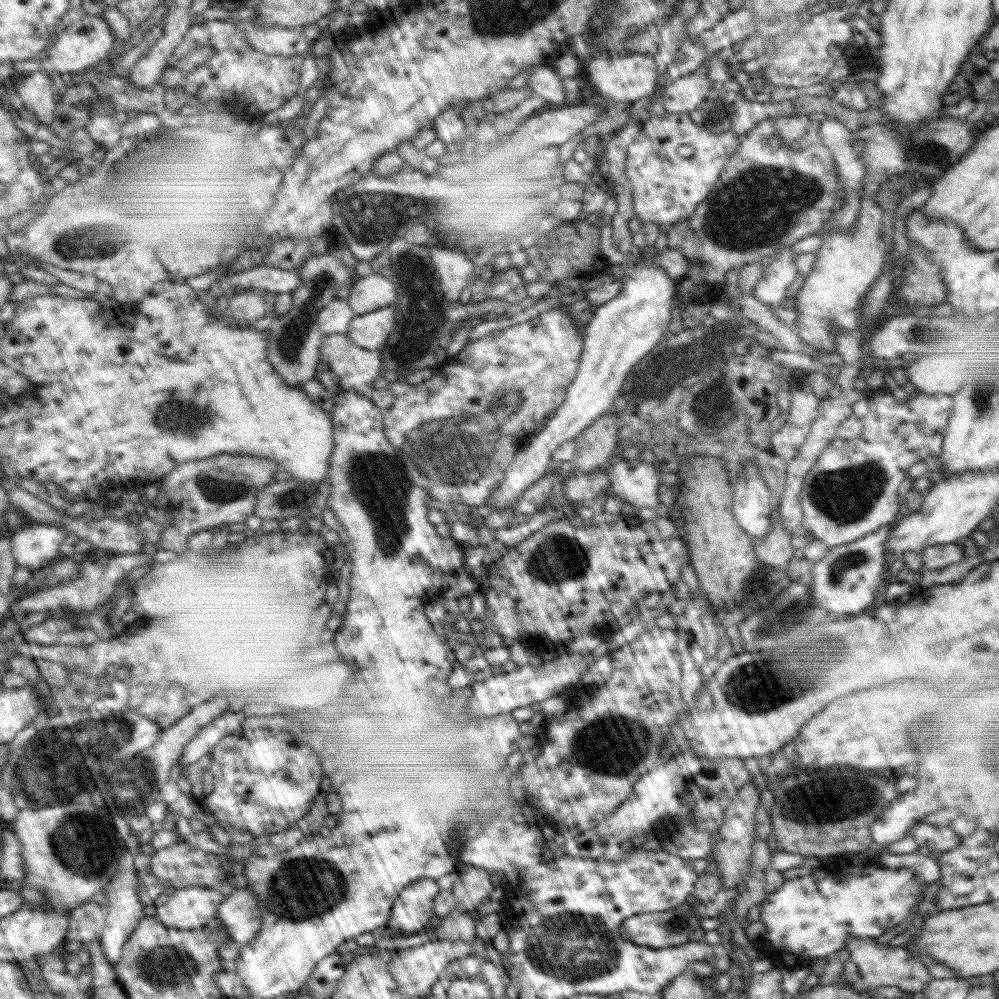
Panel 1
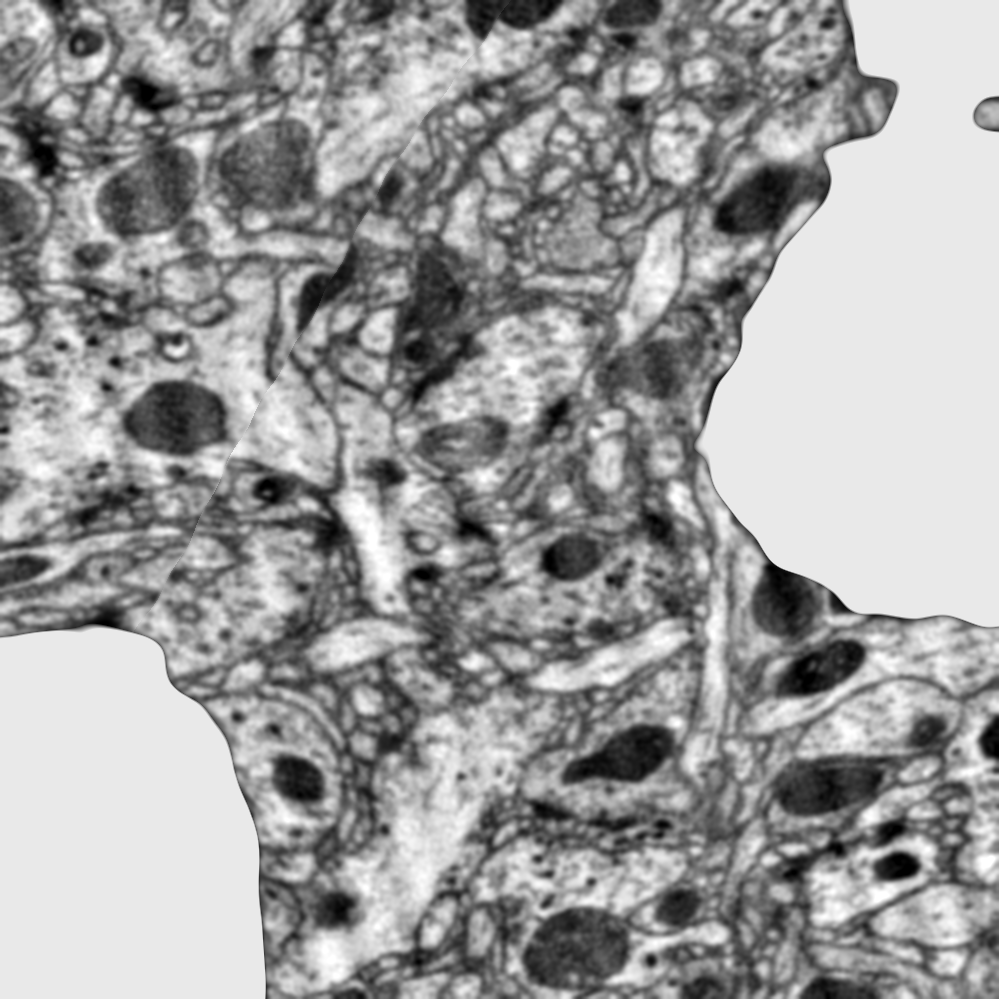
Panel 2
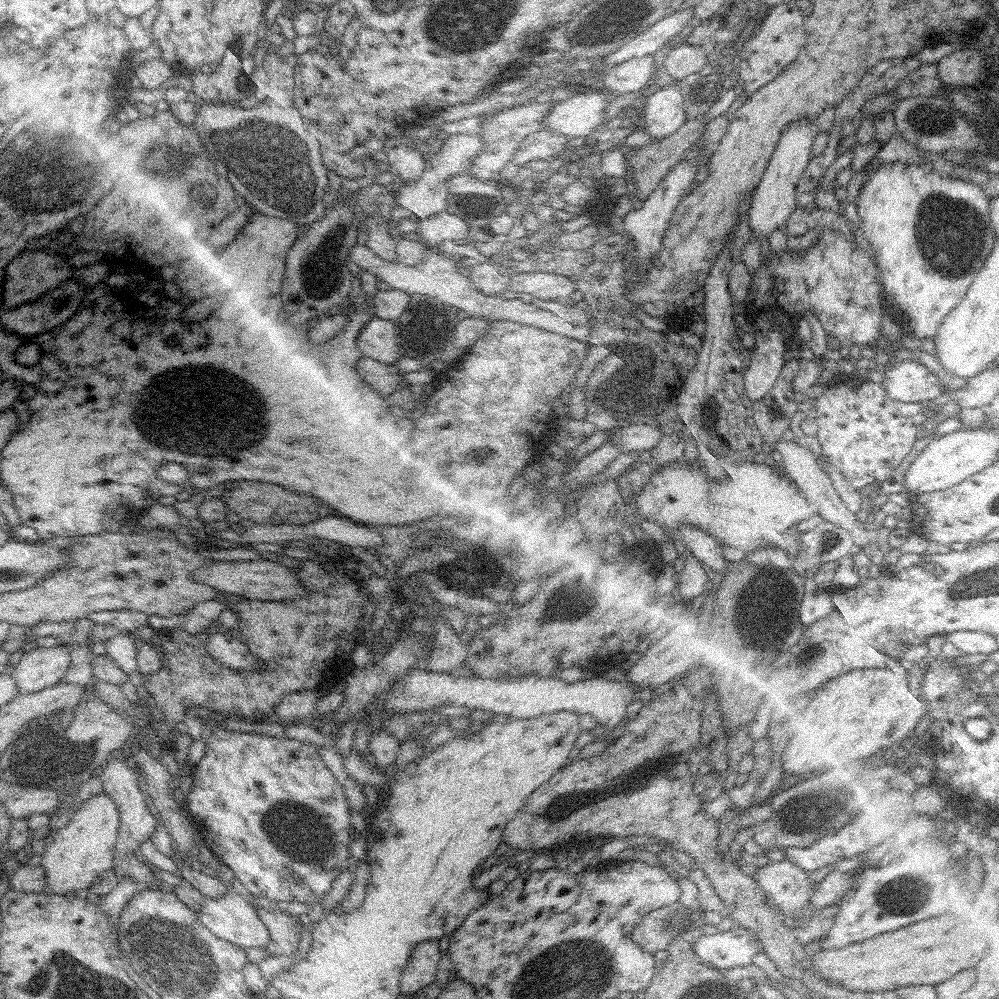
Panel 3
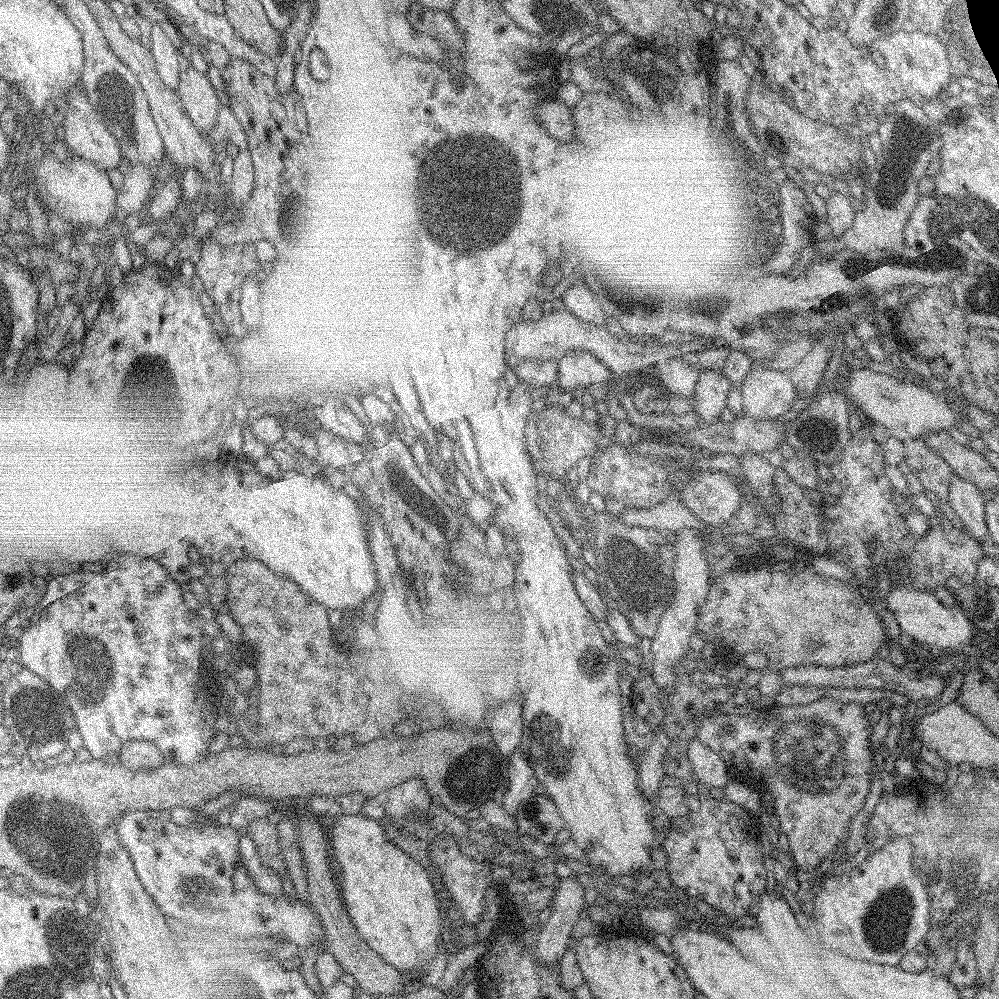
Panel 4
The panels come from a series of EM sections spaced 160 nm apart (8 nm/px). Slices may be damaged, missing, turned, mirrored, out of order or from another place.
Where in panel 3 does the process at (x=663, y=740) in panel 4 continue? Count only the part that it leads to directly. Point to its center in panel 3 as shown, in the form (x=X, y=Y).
(x=804, y=468)

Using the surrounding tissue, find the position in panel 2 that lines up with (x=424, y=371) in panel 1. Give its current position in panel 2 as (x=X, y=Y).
(x=433, y=368)

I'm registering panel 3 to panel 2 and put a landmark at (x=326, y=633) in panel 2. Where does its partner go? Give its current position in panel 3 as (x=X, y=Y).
(x=356, y=687)

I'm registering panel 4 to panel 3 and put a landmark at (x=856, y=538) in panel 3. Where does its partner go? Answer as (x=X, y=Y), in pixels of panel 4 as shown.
(x=569, y=873)

